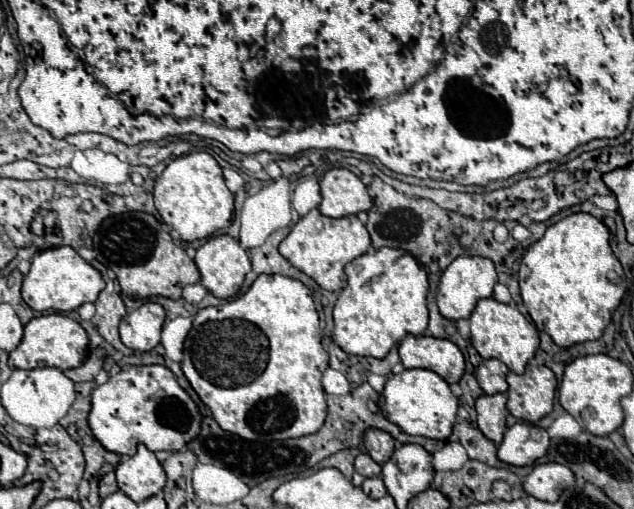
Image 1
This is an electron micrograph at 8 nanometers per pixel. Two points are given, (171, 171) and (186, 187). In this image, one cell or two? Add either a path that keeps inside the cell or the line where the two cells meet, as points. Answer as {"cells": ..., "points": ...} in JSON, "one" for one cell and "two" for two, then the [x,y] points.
{"cells":"one","points":[[183,175]]}

